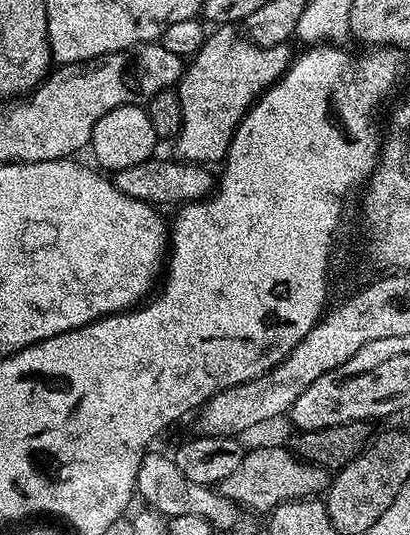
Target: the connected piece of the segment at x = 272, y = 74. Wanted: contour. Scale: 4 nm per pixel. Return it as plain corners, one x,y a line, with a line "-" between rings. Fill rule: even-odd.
231,24
214,27
206,35
201,49
188,61
175,88
183,110
183,126
175,137
176,155
182,161
202,166
213,166
216,160
224,161
241,119
257,97
288,70
289,50
289,44
266,48
251,44

